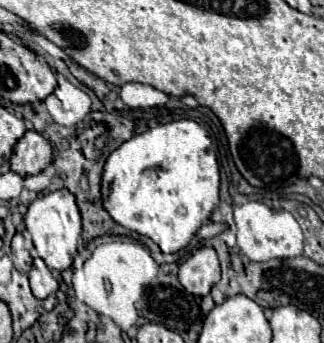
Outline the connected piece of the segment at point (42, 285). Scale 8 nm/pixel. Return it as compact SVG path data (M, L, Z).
M34 258L34 264L32 264L32 270L28 272L28 278L30 278L32 294L36 294L36 298L40 298L40 300L48 298L50 294L54 294L58 290L58 280L48 270L48 266L44 264L42 258Z

